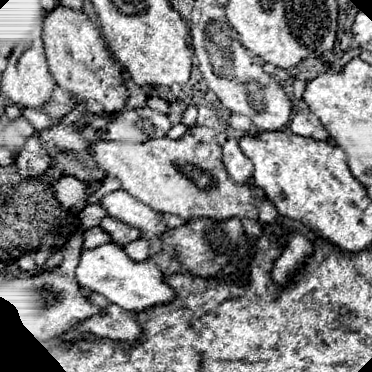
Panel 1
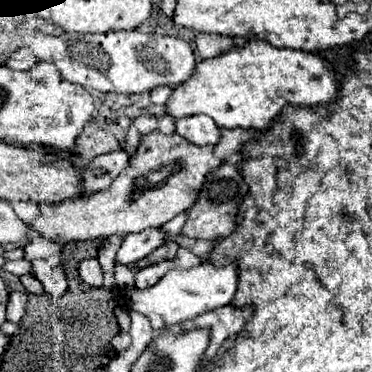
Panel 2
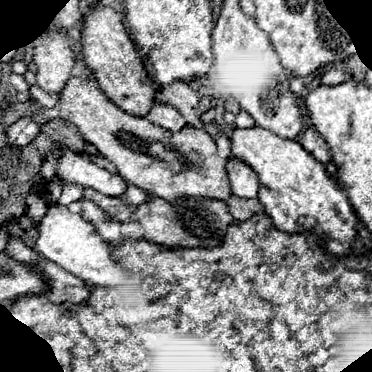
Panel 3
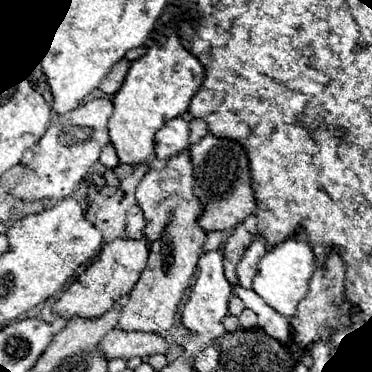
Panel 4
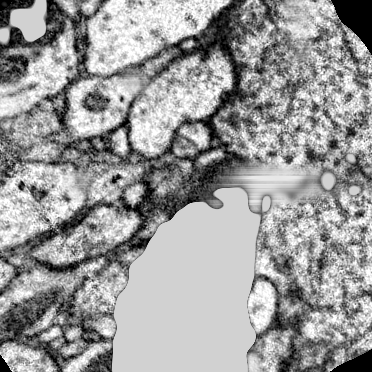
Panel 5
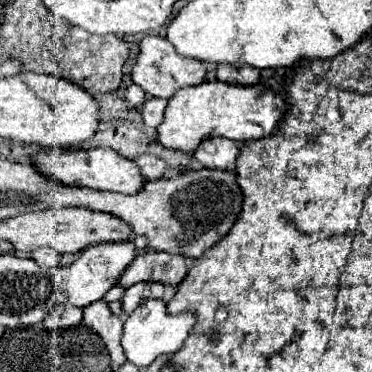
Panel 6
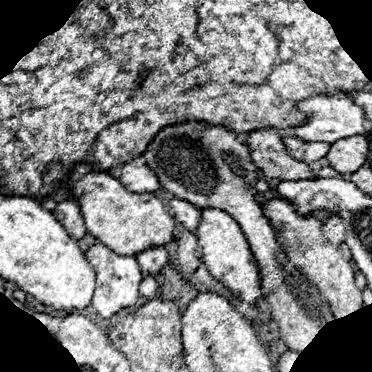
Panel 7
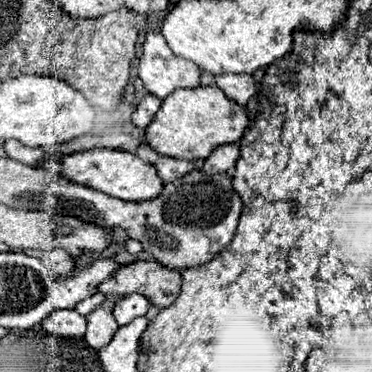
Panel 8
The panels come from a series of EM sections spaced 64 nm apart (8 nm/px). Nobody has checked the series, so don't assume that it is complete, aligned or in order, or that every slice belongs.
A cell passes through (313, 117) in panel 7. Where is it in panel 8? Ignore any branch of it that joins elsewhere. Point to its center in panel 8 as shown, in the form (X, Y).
(121, 359)

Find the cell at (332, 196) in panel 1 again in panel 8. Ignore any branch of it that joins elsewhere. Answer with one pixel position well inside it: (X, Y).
(192, 123)

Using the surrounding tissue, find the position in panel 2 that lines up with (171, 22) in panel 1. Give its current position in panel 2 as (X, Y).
(39, 80)

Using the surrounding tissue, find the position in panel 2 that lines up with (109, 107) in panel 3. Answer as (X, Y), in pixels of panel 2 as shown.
(71, 207)

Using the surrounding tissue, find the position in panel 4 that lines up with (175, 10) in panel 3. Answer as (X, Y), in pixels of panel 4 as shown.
(30, 251)

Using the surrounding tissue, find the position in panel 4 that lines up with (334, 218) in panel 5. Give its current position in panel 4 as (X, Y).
(336, 165)

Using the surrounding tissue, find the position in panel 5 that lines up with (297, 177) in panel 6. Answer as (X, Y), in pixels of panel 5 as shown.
(272, 115)

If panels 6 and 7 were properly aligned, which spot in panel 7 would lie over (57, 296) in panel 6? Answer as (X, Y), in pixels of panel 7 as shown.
(358, 204)

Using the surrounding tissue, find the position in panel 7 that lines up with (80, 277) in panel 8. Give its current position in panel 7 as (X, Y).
(327, 197)

